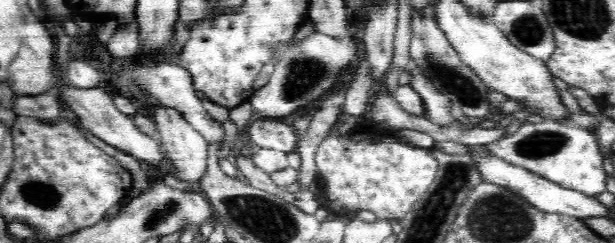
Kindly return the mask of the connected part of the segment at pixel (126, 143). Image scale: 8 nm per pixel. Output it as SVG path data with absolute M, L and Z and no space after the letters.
M64 85L64 93L60 93L60 97L74 109L75 115L80 117L80 123L90 131L90 133L96 135L117 149L124 151L132 155L137 160L141 159L148 165L154 165L158 167L168 163L165 159L164 152L160 152L160 143L158 139L154 139L152 136L142 133L138 126L134 124L132 116L126 116L120 112L112 101L112 95L108 95L104 89L104 85L91 89L81 89L78 91L76 87L66 87Z

